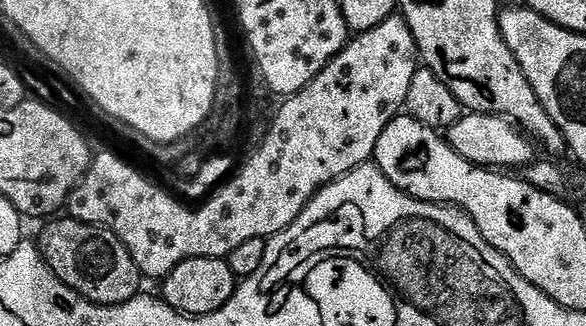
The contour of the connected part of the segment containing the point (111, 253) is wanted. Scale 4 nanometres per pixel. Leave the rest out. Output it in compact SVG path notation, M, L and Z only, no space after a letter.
M54 219L41 232L39 247L49 268L71 290L92 304L122 304L142 291L143 277L127 246L111 230L99 224Z

